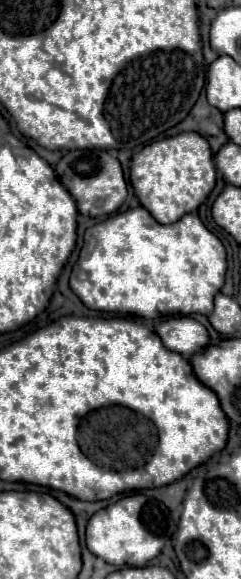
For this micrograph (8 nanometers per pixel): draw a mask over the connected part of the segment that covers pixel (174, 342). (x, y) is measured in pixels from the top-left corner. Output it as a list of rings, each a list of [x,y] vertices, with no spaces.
[[[175,316],[167,318],[157,326],[157,336],[169,350],[177,350],[183,358],[189,358],[197,350],[209,344],[209,334],[203,324],[193,320],[191,316]]]

